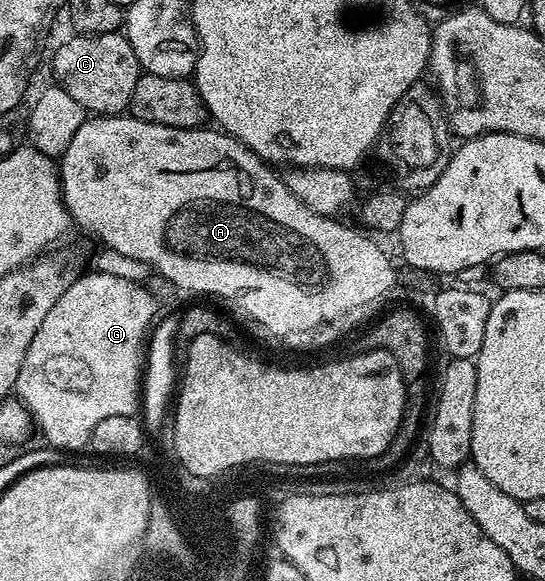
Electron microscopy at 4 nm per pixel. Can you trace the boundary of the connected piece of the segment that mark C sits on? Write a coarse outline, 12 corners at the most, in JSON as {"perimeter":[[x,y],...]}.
{"perimeter":[[126,34],[55,51],[58,86],[87,113],[122,115],[141,68]]}

